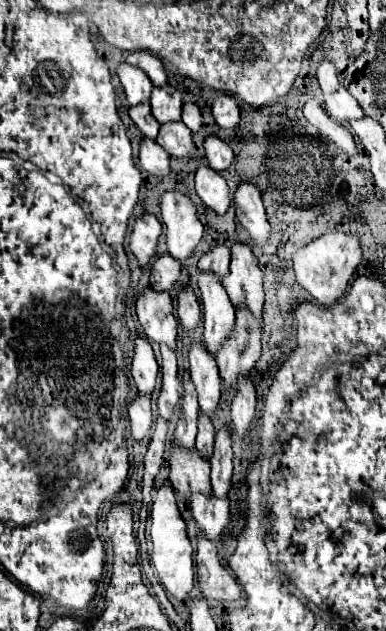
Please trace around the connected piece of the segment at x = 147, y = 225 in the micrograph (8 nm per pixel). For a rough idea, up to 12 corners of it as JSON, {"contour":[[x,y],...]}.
{"contour":[[152,213],[134,221],[130,251],[140,265],[156,255],[162,233]]}

